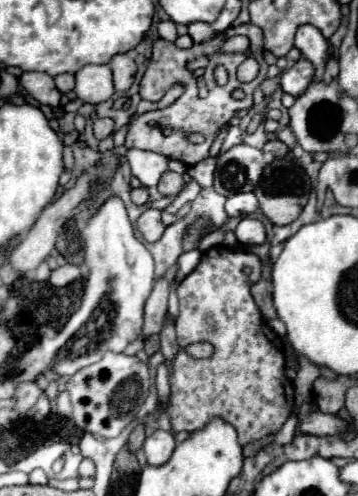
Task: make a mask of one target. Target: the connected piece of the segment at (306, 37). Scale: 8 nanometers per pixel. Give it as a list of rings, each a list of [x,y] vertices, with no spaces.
[[[305,24],[295,34],[295,46],[315,66],[314,80],[321,80],[329,60],[329,40],[311,24]]]

